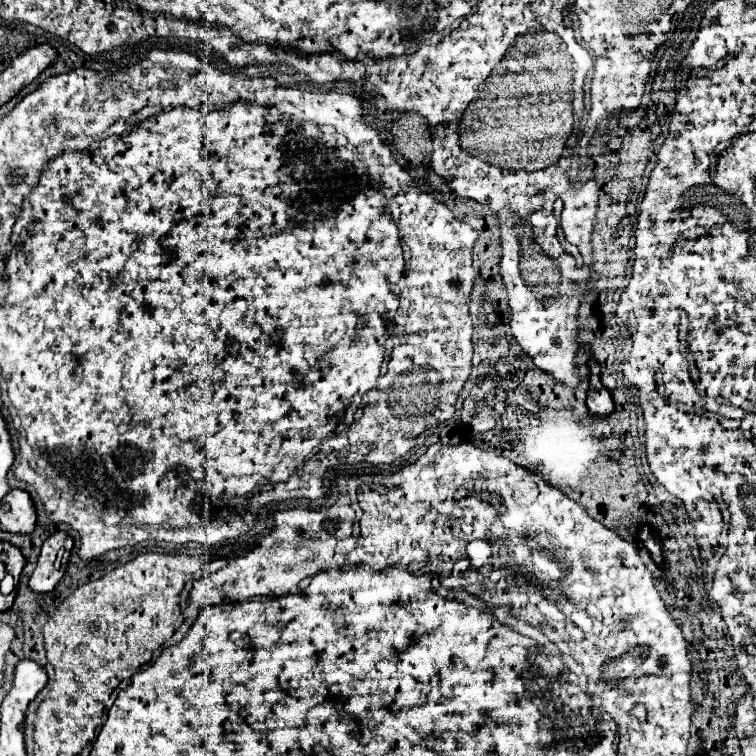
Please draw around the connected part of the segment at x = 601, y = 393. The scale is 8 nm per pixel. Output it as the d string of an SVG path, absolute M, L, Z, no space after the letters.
M590 361L590 389L588 389L588 409L594 415L608 415L614 411L614 401L600 381L600 365Z

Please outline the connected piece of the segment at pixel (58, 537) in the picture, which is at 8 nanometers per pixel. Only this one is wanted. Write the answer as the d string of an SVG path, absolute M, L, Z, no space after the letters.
M58 531L44 541L38 565L30 577L30 589L34 593L50 593L60 583L68 569L72 545L72 537L64 531Z

